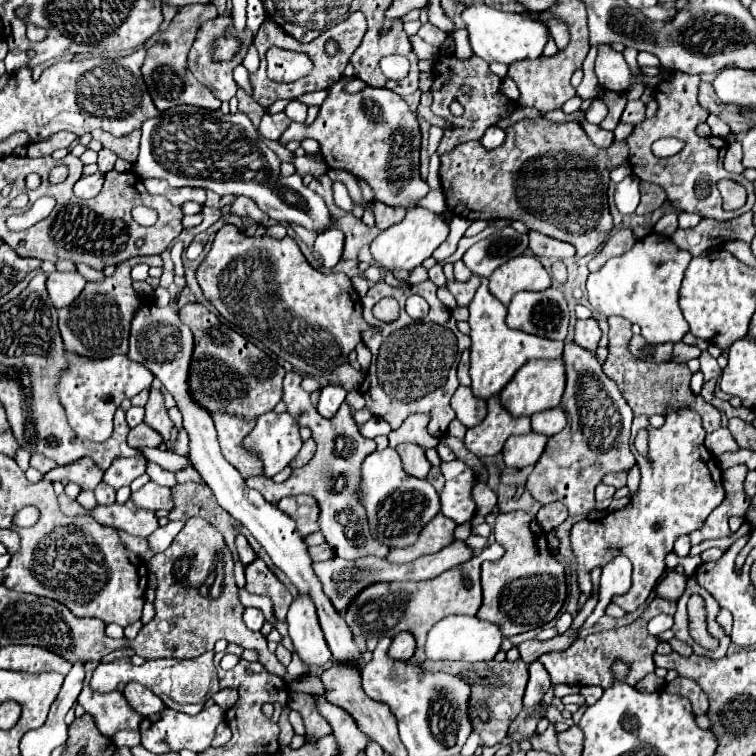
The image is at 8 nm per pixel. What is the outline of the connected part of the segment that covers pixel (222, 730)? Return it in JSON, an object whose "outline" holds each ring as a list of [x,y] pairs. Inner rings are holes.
{"outline":[[[221,722],[217,728],[211,746],[221,747],[231,738],[231,730],[226,722]]]}

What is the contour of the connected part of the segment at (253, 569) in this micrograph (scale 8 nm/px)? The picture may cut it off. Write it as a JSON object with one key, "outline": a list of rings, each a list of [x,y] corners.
{"outline":[[[256,558],[250,564],[248,578],[246,578],[246,590],[252,594],[268,596],[272,600],[272,606],[274,606],[274,618],[280,622],[286,620],[286,612],[292,604],[292,596],[286,590],[286,586],[268,570],[264,560]]]}

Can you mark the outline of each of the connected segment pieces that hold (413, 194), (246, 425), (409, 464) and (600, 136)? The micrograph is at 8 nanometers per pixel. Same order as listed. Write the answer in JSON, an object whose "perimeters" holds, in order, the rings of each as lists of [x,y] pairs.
{"perimeters":[[[[342,82],[334,84],[320,106],[316,120],[312,124],[292,122],[278,142],[286,146],[292,140],[300,142],[304,138],[318,140],[328,168],[362,176],[374,190],[376,200],[388,206],[400,206],[406,210],[416,208],[416,200],[422,200],[430,190],[418,172],[420,130],[416,114],[388,88],[366,86],[358,94],[346,94],[342,90]]],[[[216,412],[214,424],[220,426],[222,456],[244,478],[254,476],[254,474],[262,474],[260,460],[256,460],[256,456],[248,456],[248,452],[244,452],[244,448],[242,448],[242,438],[252,430],[254,422],[246,422],[246,420],[240,420],[240,418],[232,418],[232,416],[224,414],[224,412]]],[[[400,444],[396,446],[396,452],[402,456],[402,466],[410,476],[426,478],[430,470],[430,462],[424,456],[424,448],[416,444]]],[[[582,122],[582,128],[598,148],[608,148],[614,142],[613,132],[608,132],[608,130],[600,128],[600,126],[590,124],[590,122]]]]}

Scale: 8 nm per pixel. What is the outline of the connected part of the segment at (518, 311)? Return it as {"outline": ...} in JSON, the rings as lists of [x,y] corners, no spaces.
{"outline":[[[548,288],[544,292],[518,292],[510,306],[506,324],[550,340],[564,340],[568,332],[570,312],[562,292]]]}

